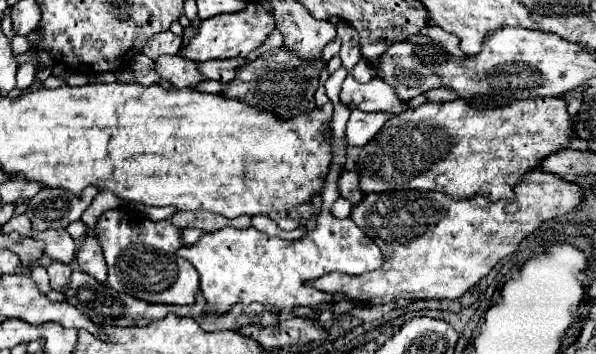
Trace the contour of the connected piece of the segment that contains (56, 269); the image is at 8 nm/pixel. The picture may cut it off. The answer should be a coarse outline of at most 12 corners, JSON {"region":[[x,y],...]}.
{"region":[[52,263],[50,287],[58,293],[68,289],[70,267]]}

